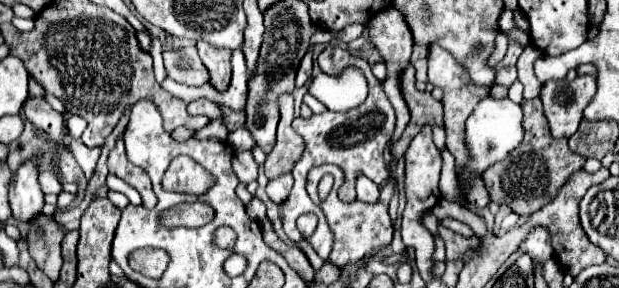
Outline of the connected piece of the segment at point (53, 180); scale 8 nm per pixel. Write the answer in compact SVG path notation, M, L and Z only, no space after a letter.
M41 171L39 173L39 185L43 193L61 193L61 185L57 181L57 177L51 171Z

